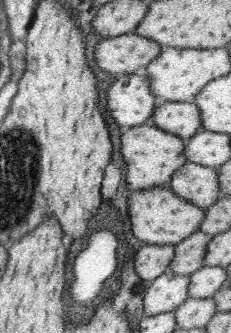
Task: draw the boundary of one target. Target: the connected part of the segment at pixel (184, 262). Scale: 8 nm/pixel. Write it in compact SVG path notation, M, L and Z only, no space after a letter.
M198 231L175 245L175 256L171 260L171 264L169 264L168 272L191 276L204 267L203 260L205 260L207 244L211 242L213 237Z

